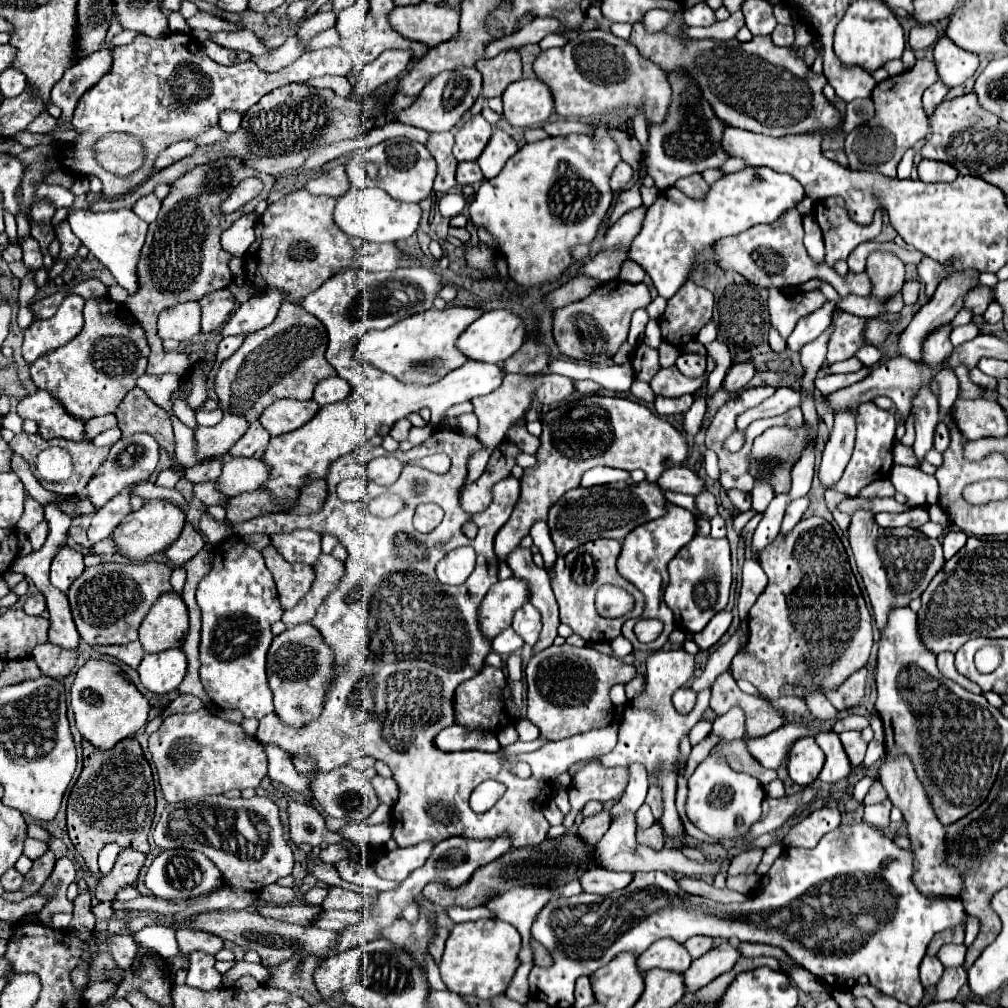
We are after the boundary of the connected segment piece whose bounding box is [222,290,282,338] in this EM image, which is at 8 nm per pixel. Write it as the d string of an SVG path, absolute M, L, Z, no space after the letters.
M274 290L256 298L250 298L248 302L240 304L230 320L222 328L222 336L238 336L238 334L252 334L260 328L266 328L274 318L282 304L280 294Z

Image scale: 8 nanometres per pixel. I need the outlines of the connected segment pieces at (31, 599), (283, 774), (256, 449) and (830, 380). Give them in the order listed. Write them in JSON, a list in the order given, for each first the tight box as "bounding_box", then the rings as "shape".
[{"bounding_box":[24,594,46,616],"shape":[[[34,594],[34,596],[28,596],[26,598],[26,602],[24,602],[24,612],[26,614],[40,616],[44,610],[46,610],[46,602],[44,602],[44,596],[42,594]]]},{"bounding_box":[264,744,312,794],"shape":[[[264,744],[264,752],[268,756],[268,776],[276,782],[282,782],[286,784],[288,788],[292,790],[298,790],[302,794],[308,794],[308,782],[312,780],[310,774],[302,776],[302,774],[296,774],[294,772],[294,766],[292,766],[292,760],[288,758],[288,754],[278,748],[276,744],[270,744],[266,746]]]},{"bounding_box":[232,420,270,458],"shape":[[[256,420],[250,424],[248,432],[232,446],[232,454],[236,456],[246,456],[246,458],[260,458],[260,454],[264,452],[264,448],[270,442],[270,434],[268,430],[264,430],[264,426]]]},{"bounding_box":[816,366,868,394],"shape":[[[864,366],[860,372],[854,372],[854,374],[828,374],[828,376],[818,376],[816,378],[816,390],[820,394],[832,394],[840,388],[846,388],[846,386],[852,386],[856,382],[860,382],[862,378],[868,376],[868,368]]]}]

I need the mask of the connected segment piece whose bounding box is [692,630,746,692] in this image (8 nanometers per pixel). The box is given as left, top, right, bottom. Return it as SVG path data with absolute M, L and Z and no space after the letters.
M736 630L736 634L734 634L726 644L718 646L718 648L712 652L712 656L710 656L706 668L704 668L704 674L700 676L700 680L694 680L694 684L692 684L692 690L694 690L694 692L702 692L704 688L712 688L714 680L716 680L724 670L728 670L732 658L734 658L734 656L738 654L738 650L740 650L740 642L742 642L742 636L744 636L744 634L746 634L746 632Z

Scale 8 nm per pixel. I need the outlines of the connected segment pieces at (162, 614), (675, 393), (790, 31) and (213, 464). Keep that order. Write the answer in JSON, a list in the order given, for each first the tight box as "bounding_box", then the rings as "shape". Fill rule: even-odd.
[{"bounding_box":[140,594,188,652],"shape":[[[162,594],[140,626],[140,644],[146,652],[180,648],[188,632],[188,610],[184,600],[174,594]]]},{"bounding_box":[650,356,714,398],"shape":[[[710,356],[707,357],[707,367],[704,376],[700,378],[686,378],[680,374],[680,370],[676,366],[670,368],[662,368],[650,382],[652,390],[658,396],[666,396],[666,398],[680,398],[684,394],[694,394],[700,386],[702,386],[705,379],[714,369],[714,361]]]},{"bounding_box":[770,24,794,46],"shape":[[[778,24],[770,36],[776,46],[790,46],[794,42],[794,28]]]},{"bounding_box":[184,458,220,484],"shape":[[[214,458],[214,460],[208,460],[208,462],[202,462],[198,466],[192,466],[192,468],[186,468],[184,470],[184,478],[192,484],[200,484],[200,482],[216,482],[216,478],[220,476],[220,458]]]}]

